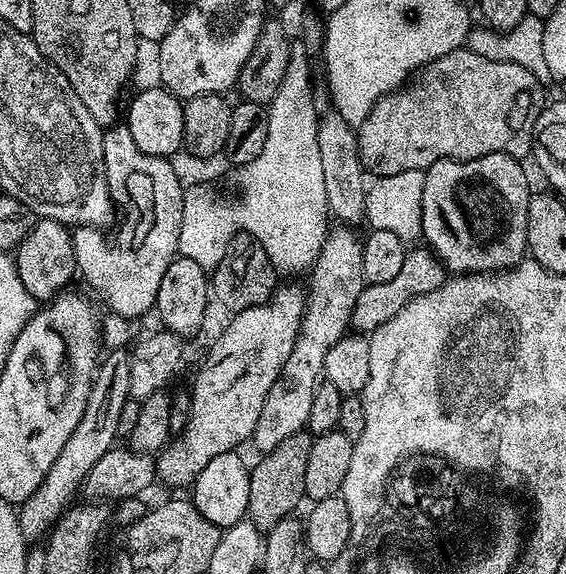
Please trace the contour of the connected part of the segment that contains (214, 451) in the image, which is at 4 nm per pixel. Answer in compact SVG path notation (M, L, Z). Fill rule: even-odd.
M278 286L264 307L239 311L230 318L233 320L214 341L213 348L209 351L209 360L202 365L201 372L193 383L193 400L187 403L184 431L156 456L157 479L160 482L188 488L203 465L207 465L207 461L219 457L219 453L237 451L240 443L248 444L252 440L255 425L259 425L259 413L263 413L263 401L267 401L267 393L271 393L271 385L275 385L275 381L281 376L283 365L287 365L287 357L291 357L291 349L295 349L295 341L299 337L307 300L306 288L301 287Z

